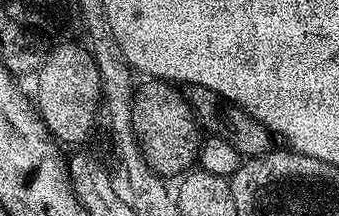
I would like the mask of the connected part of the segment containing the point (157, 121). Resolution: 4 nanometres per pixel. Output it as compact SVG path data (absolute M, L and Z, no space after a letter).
M146 79L137 86L132 107L132 123L144 159L164 179L177 178L195 164L200 144L200 126L188 103L171 82Z

